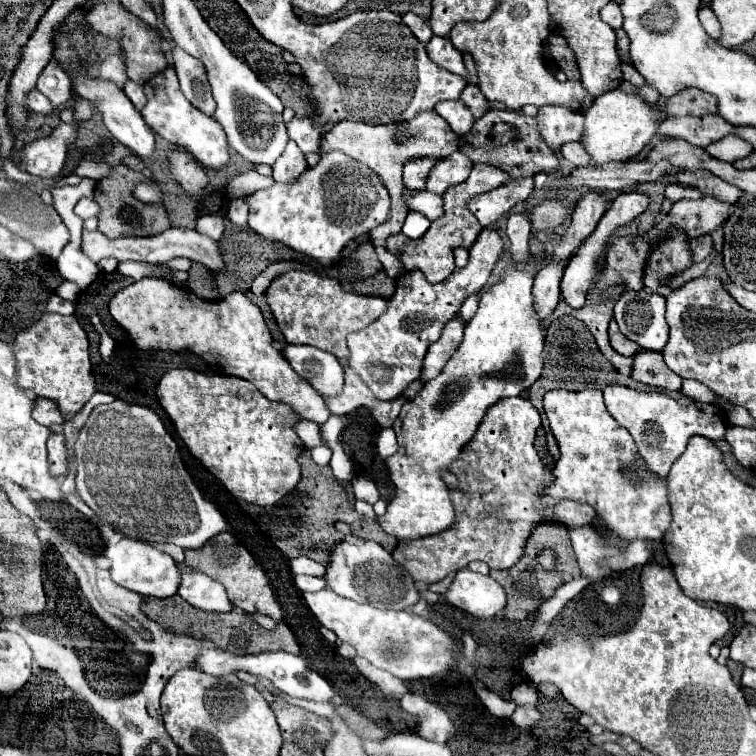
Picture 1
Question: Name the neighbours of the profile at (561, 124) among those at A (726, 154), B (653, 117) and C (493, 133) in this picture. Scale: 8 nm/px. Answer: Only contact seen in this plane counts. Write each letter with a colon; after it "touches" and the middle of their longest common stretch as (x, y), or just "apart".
A: apart
B: touches (583, 126)
C: touches (543, 139)

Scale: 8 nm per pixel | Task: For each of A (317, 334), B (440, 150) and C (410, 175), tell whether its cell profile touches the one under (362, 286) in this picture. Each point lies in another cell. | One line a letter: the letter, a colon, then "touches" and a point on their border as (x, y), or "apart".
A: touches (368, 294)
B: touches (387, 274)
C: apart

